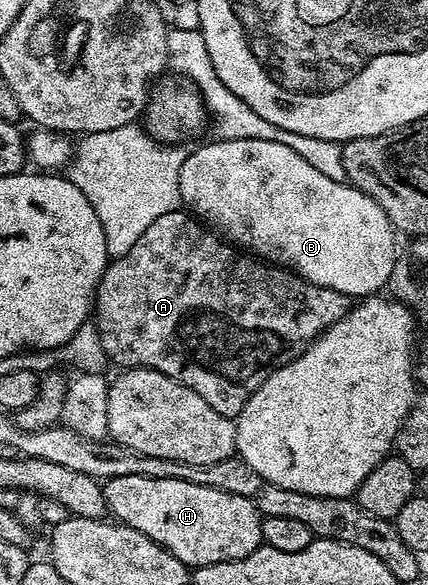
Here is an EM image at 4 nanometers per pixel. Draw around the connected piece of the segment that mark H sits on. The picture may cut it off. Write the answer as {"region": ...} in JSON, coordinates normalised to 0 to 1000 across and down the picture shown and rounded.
{"region":[[[290,812],[243,821],[245,865],[266,889],[339,913],[442,973],[572,956],[612,933],[612,882],[582,853],[416,819]]]}

